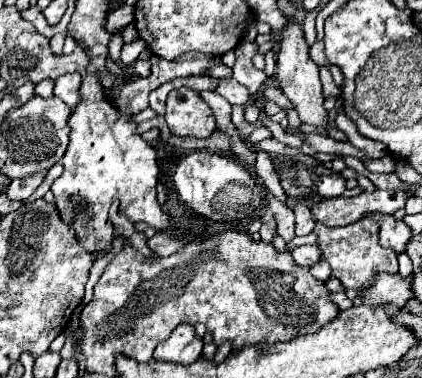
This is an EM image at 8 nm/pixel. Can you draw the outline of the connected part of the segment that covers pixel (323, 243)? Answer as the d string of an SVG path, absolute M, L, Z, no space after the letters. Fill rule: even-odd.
M369 218L349 224L349 226L343 226L343 228L329 228L325 224L315 222L313 232L317 234L317 244L323 250L321 258L331 264L331 274L347 290L359 290L359 286L363 282L367 282L373 274L381 274L381 272L395 274L397 272L397 254L391 252L389 248L385 250L379 244L377 222L373 222Z

